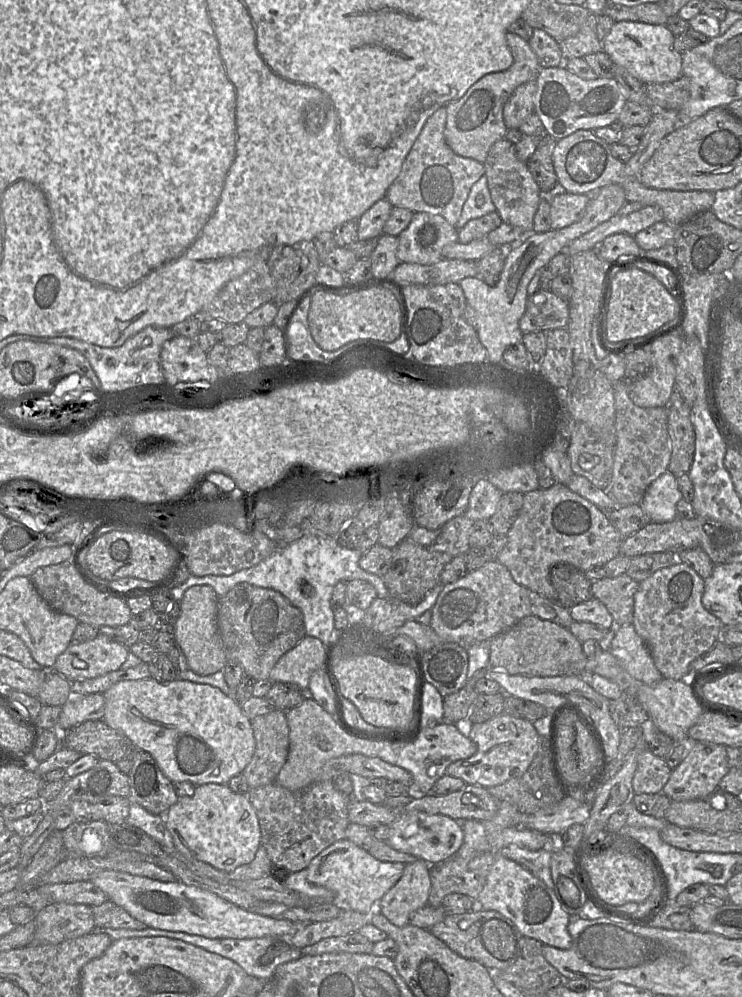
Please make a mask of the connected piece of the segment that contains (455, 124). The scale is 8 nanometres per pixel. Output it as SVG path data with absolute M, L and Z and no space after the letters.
M507 32L506 42L513 56L511 67L486 74L474 83L462 98L446 105L444 135L447 144L457 155L472 158L480 163L486 161L492 145L506 136L508 128L503 116L505 104L520 85L537 80L542 69L528 41Z

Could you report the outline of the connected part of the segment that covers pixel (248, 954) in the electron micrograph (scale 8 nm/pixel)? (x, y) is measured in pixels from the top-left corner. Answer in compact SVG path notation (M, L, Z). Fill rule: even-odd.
M146 927L144 930L133 930L133 929L113 929L113 928L97 928L94 931L103 932L110 936L112 940L118 940L121 938L131 937L148 937L148 936L164 936L173 939L180 939L197 947L201 947L209 952L216 953L220 956L228 958L238 965L240 965L249 975L255 976L261 980L268 981L273 980L277 967L281 964L297 960L304 956L301 953L301 949L292 948L277 956L270 963L270 946L281 937L265 936L260 938L207 938L200 935L188 934L179 931L168 931L156 928ZM99 929L99 930L98 930Z

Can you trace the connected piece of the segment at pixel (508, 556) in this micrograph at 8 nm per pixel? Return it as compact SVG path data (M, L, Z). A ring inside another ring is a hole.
M555 483L548 489L539 488L525 493L522 508L506 537L507 543L495 560L509 570L517 584L550 601L556 601L556 592L549 580L549 570L553 565L568 563L586 571L597 564L606 564L619 555L621 543L625 538L612 525L607 512L560 483Z

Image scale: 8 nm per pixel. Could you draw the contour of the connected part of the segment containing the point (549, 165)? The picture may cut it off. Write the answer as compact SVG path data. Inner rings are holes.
M549 134L539 139L536 151L527 162L528 168L543 195L549 195L559 183L553 164L553 152L557 141Z

